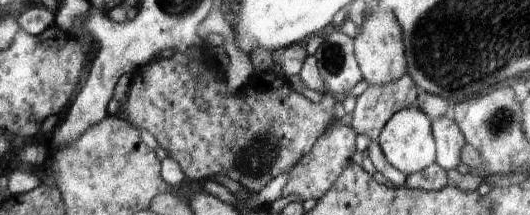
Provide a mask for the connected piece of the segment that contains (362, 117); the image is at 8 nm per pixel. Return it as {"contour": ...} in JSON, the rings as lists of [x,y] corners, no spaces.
{"contour":[[[405,75],[388,85],[369,85],[356,98],[349,126],[356,132],[356,136],[365,135],[374,142],[393,113],[416,106],[419,93],[411,75]]]}

